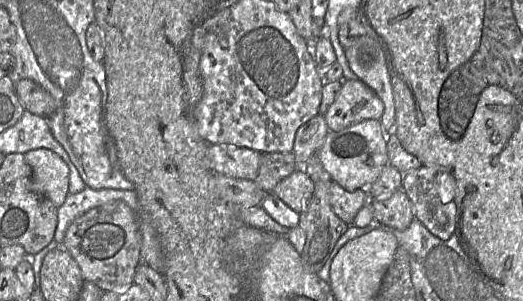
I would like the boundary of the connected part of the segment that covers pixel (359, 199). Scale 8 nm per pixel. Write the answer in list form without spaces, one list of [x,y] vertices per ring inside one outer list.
[[[334,181],[330,188],[330,196],[334,212],[348,225],[352,225],[362,207],[371,202],[368,189],[349,192]]]

